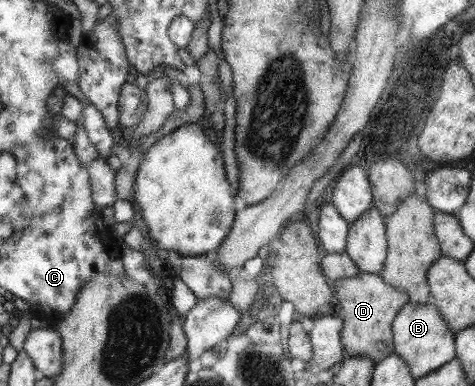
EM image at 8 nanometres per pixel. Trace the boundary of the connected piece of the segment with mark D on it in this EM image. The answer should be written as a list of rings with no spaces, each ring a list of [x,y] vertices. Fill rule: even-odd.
[[[360,272],[355,278],[341,278],[335,280],[333,291],[339,302],[340,310],[335,314],[343,321],[340,331],[341,344],[349,356],[365,356],[377,364],[385,356],[394,352],[392,320],[408,304],[408,293],[401,288],[393,288],[385,284],[379,274],[367,274]]]

